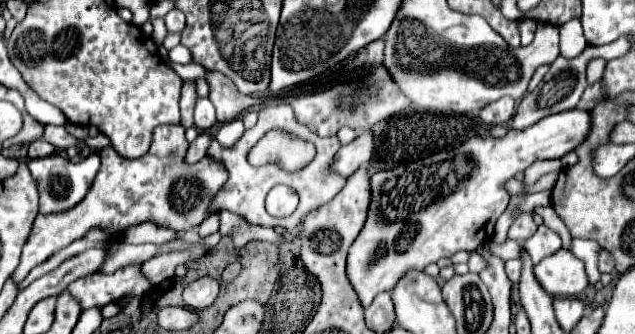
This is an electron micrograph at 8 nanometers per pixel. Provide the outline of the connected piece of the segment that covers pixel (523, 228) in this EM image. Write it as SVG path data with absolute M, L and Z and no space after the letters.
M523 213L509 227L509 239L515 239L517 243L523 243L525 239L529 239L529 235L533 235L533 231L537 231L533 215L531 213Z

